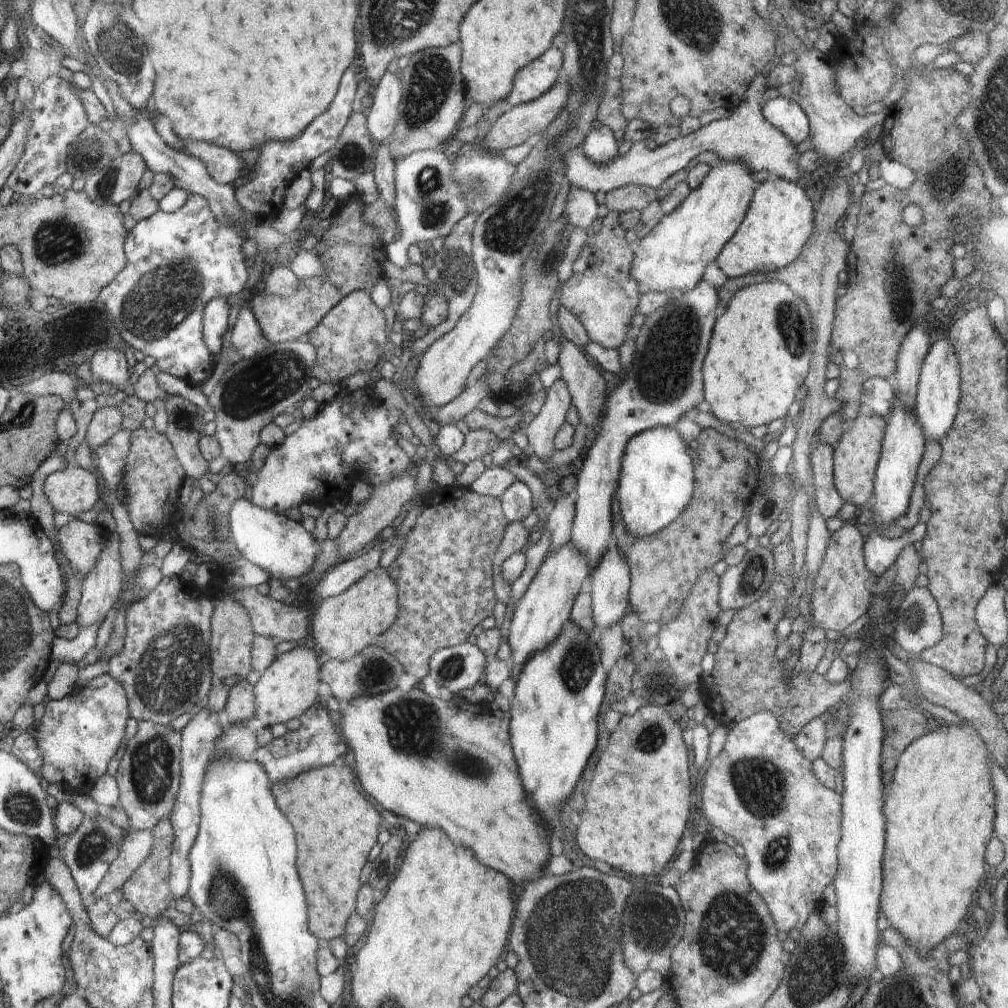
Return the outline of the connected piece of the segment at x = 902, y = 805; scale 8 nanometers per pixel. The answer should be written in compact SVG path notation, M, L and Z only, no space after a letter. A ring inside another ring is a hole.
M944 723L936 730L927 731L920 738L912 741L906 750L898 759L893 779L888 785L885 795L885 819L887 831L885 836L886 852L884 856L884 890L882 890L882 912L886 914L886 918L890 920L890 924L898 929L907 938L908 944L914 947L922 956L928 956L930 950L938 946L943 940L956 932L956 928L960 926L962 919L967 918L971 909L976 902L976 894L980 888L981 881L985 878L984 863L985 850L987 842L994 834L994 819L995 819L995 798L996 793L993 789L991 775L991 759L992 756L988 750L988 745L984 739L976 732L976 729L968 723Z

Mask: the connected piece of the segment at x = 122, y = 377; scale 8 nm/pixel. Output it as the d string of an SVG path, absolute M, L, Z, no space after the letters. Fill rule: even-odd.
M119 345L114 349L96 352L92 356L90 370L92 372L92 383L110 382L128 395L134 393L133 382L130 382L128 364L126 364L124 354L120 352ZM126 382L129 382L128 387L126 387Z

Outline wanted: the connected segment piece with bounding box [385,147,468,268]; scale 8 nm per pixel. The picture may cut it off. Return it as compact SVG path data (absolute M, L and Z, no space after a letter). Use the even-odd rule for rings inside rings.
M426 149L414 151L395 160L395 201L393 213L397 228L400 229L398 241L386 246L387 260L402 268L409 265L407 250L416 242L432 242L438 236L445 236L454 225L464 218L467 206L460 187L453 177L453 163L446 149Z

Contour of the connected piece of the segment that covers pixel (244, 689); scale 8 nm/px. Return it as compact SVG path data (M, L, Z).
M242 679L229 690L225 710L229 722L246 724L255 716L255 689L246 679Z

